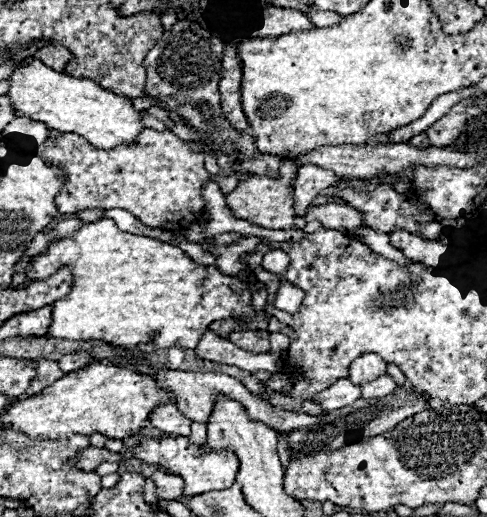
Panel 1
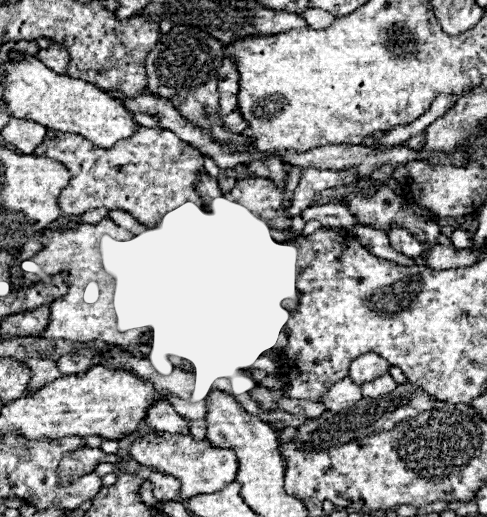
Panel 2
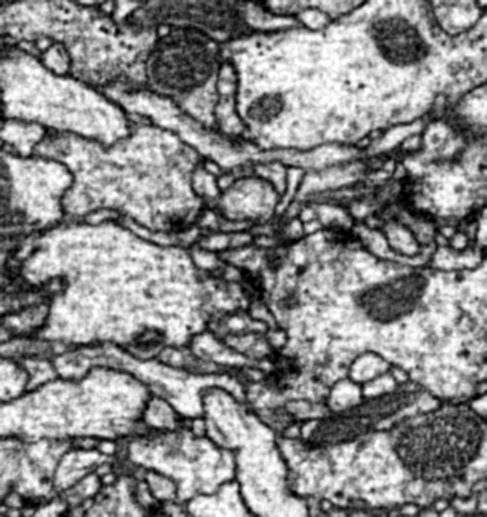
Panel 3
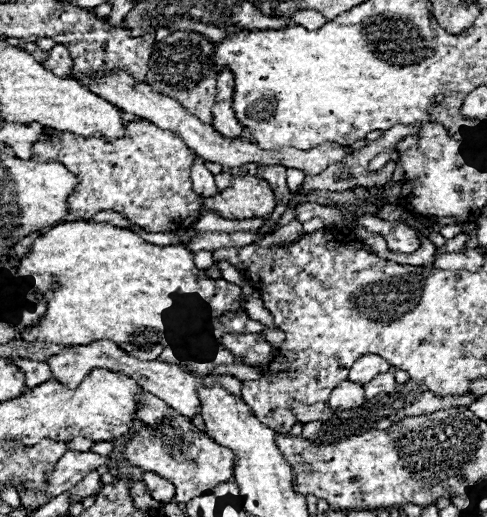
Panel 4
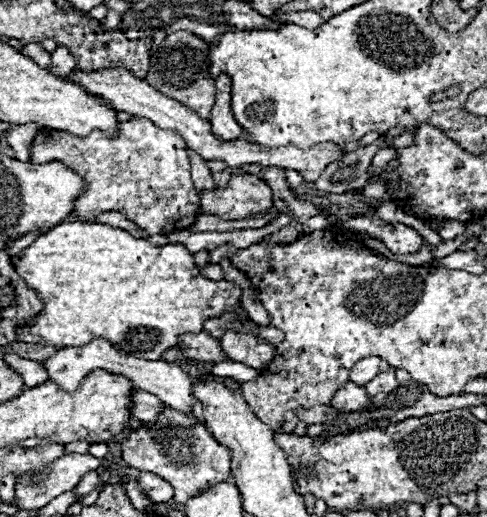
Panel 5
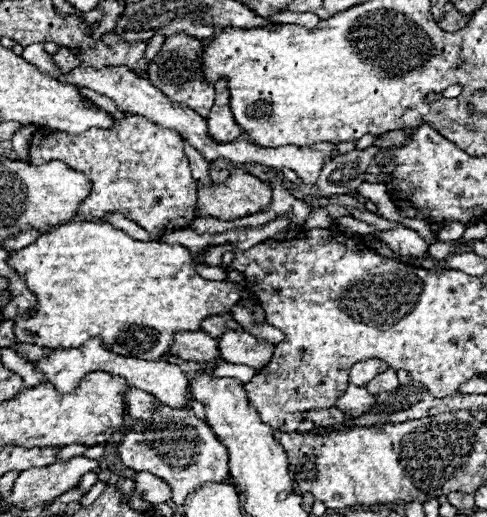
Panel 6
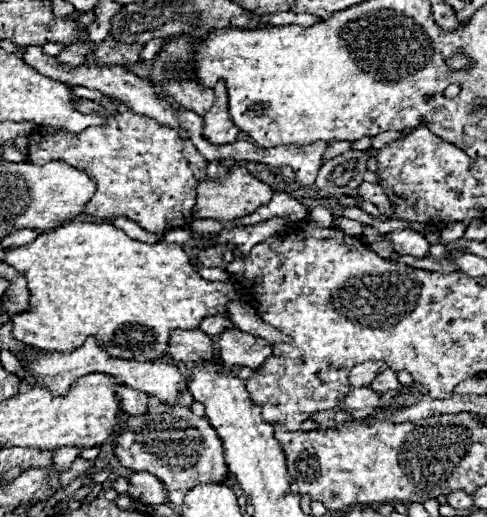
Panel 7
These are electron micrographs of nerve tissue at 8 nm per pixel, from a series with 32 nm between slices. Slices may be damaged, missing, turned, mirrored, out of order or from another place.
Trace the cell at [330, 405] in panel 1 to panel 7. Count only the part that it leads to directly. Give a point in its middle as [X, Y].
[361, 402]

